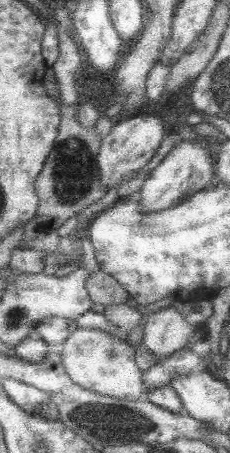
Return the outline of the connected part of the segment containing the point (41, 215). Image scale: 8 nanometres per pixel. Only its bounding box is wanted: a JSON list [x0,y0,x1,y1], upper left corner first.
[34,67,107,235]

